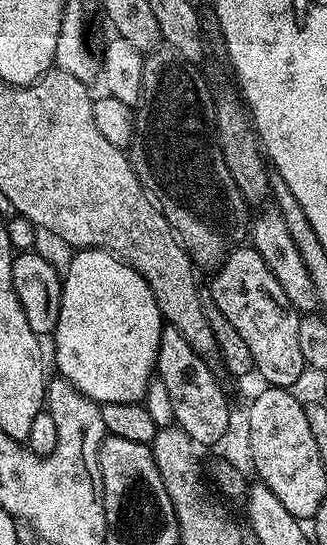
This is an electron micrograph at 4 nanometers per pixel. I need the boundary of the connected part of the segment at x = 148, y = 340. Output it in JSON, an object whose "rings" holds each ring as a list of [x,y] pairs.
{"rings":[[[78,249],[77,254],[69,262],[69,267],[63,270],[61,280],[61,303],[59,304],[59,324],[53,329],[51,341],[53,341],[53,354],[57,357],[56,370],[62,377],[68,379],[73,386],[79,388],[81,392],[87,395],[92,402],[104,404],[107,402],[141,402],[144,394],[149,390],[149,381],[154,381],[155,367],[157,365],[157,353],[159,352],[159,340],[163,329],[163,319],[161,317],[161,309],[155,300],[155,296],[151,292],[151,288],[147,284],[147,280],[143,280],[143,276],[139,276],[139,272],[135,272],[135,268],[131,268],[121,259],[116,258],[107,250],[83,250]]]}

